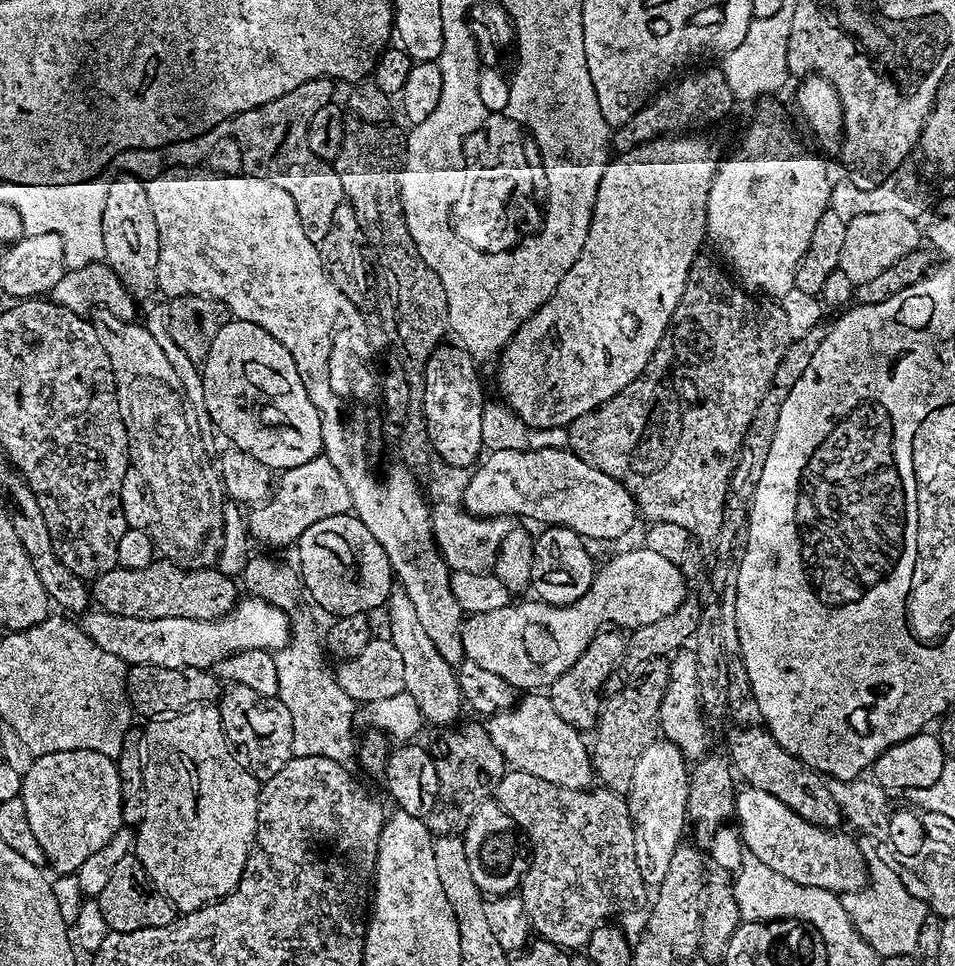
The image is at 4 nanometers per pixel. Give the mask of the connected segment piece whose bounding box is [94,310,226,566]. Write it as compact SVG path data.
M100 310L95 313L96 333L110 358L110 366L116 383L118 410L128 435L128 455L131 467L148 487L148 499L154 509L154 516L164 527L164 536L176 547L179 559L188 566L212 566L217 563L217 555L222 548L222 533L226 510L220 505L222 481L215 463L208 461L204 453L204 440L196 415L186 398L182 378L174 374L170 358L166 358L162 346L154 339L154 334L143 323L129 322L114 318L114 314Z

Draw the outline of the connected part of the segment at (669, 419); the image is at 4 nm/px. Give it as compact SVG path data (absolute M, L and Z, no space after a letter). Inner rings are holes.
M707 254L697 256L690 266L686 286L682 290L682 298L674 310L671 322L668 323L667 332L664 333L664 337L660 339L655 348L646 370L642 370L642 374L638 374L638 378L634 378L634 382L630 382L630 386L626 386L621 392L614 394L614 398L610 398L599 408L582 414L573 424L567 425L570 451L578 458L582 458L582 462L586 462L586 466L594 466L594 470L602 470L602 474L610 474L610 478L614 478L614 482L626 486L626 490L634 498L637 513L643 519L645 516L645 521L648 524L674 522L676 525L682 526L682 530L686 530L689 537L701 546L707 545L709 537L716 533L720 525L720 503L723 497L728 494L728 484L731 483L732 472L736 469L743 435L746 434L750 420L753 418L763 395L766 394L771 379L774 378L774 372L778 369L778 364L782 361L782 356L790 341L786 322L783 318L783 310L779 303L764 302L768 304L759 304L756 301L759 299L755 295L745 291L711 255L709 256Z

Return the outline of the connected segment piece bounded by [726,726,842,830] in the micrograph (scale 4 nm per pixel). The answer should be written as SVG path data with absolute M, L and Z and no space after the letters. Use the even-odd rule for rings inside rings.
M736 726L731 730L733 732L728 736L726 755L735 775L740 780L744 779L743 783L747 787L772 794L782 806L800 816L806 823L816 824L817 827L827 830L841 827L840 808L834 802L831 791L816 781L819 779L797 756L789 754L763 727Z

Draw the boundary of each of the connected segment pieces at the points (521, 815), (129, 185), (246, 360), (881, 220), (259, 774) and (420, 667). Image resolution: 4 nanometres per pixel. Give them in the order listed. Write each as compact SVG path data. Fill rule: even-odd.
M508 770L505 771L504 777L498 782L498 786L496 787L495 793L494 793L494 799L497 804L500 804L502 806L502 810L506 810L506 814L510 819L512 820L513 825L523 835L526 837L527 843L530 845L530 859L528 861L528 869L524 871L524 876L520 879L520 886L518 889L518 894L522 898L522 906L526 906L526 914L530 918L530 922L532 923L532 930L533 933L539 939L542 940L549 940L550 943L558 945L559 948L565 949L565 950L573 950L572 948L580 948L576 950L584 950L588 947L588 940L589 938L594 934L594 930L596 928L601 927L605 922L611 921L608 920L611 918L611 916L616 916L619 914L619 912L628 912L631 910L632 907L635 906L635 904L640 904L644 900L644 892L646 893L646 885L642 877L638 874L638 862L634 858L634 830L632 829L632 819L630 818L630 810L628 809L628 801L625 799L621 793L618 792L610 792L607 788L600 786L597 787L595 790L585 790L582 792L579 792L578 790L566 790L562 786L554 786L554 782L542 782L542 778L534 778L534 774L526 774L525 772L518 772L515 770Z
M127 174L117 175L117 180L107 181L104 197L106 206L102 210L102 246L104 247L103 263L107 264L114 274L118 274L118 282L126 286L126 290L134 298L148 296L157 291L156 271L158 270L158 225L154 222L154 210L150 210L150 198L145 181L139 176Z
M229 319L227 324L218 330L214 338L214 346L210 346L210 354L202 363L202 375L205 388L205 406L213 425L232 440L233 449L258 458L267 468L283 470L302 466L302 462L310 462L322 452L322 424L318 422L318 410L314 410L314 402L310 402L310 394L306 386L302 386L302 378L298 374L298 366L294 366L294 358L290 358L290 350L282 346L274 338L266 334L266 330L253 328L245 320Z
M858 212L844 225L842 248L838 254L839 275L848 279L849 285L870 282L877 274L882 274L886 266L894 266L898 258L917 251L922 244L922 228L915 224L911 215L900 216L897 212Z
M233 684L223 689L218 701L224 733L244 769L263 782L274 778L292 759L294 726L290 710L275 696L263 696L247 686Z
M396 586L388 595L386 613L388 612L388 632L394 647L402 658L402 678L404 691L414 696L421 708L425 721L429 725L452 726L461 719L462 693L457 669L442 654L438 654L438 646L430 642L422 622L418 622L418 613L414 610L414 602L404 593L403 588ZM460 716L460 717L459 717Z

